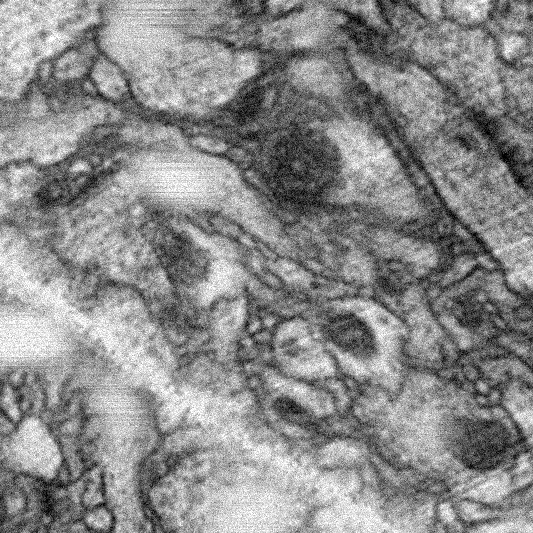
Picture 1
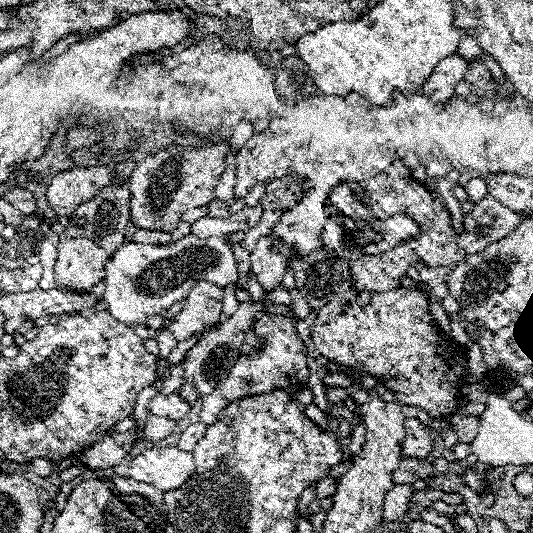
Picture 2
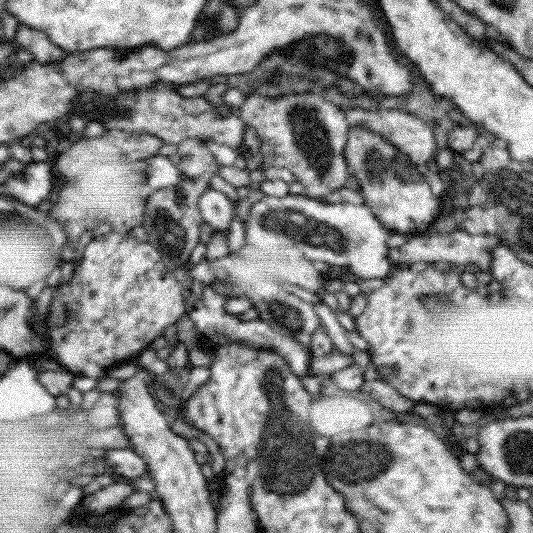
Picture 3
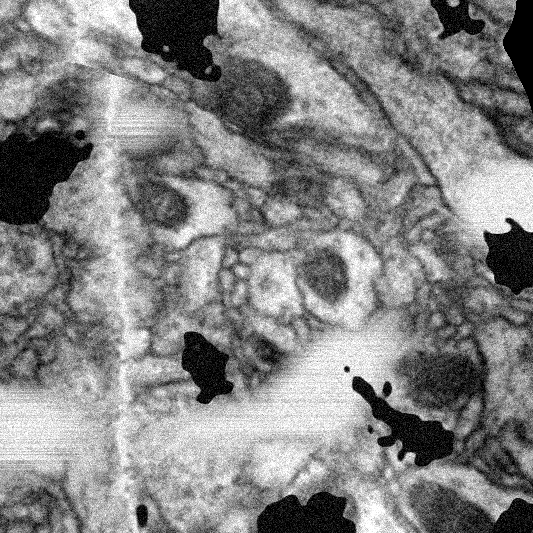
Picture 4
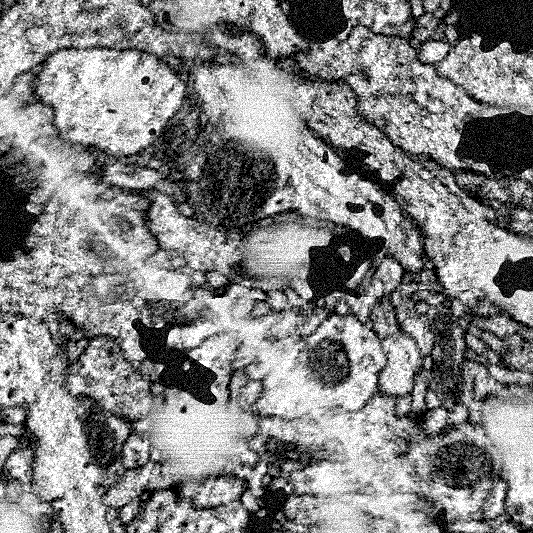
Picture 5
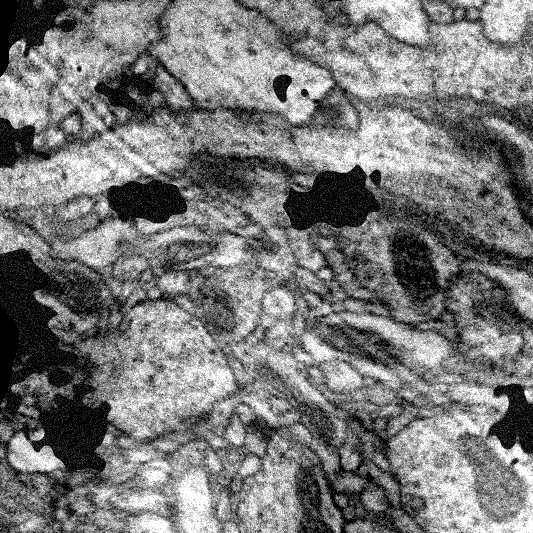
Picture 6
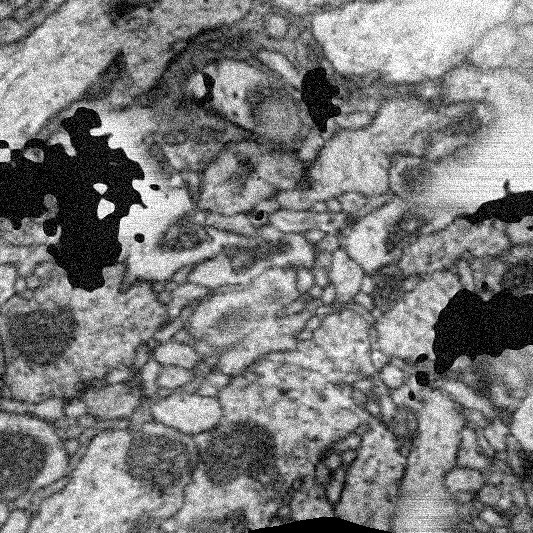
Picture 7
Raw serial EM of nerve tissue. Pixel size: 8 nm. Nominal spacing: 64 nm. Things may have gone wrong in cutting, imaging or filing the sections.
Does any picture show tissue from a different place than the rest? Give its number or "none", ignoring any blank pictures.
none

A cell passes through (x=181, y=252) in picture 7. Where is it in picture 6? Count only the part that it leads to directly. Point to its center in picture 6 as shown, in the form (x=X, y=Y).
(x=387, y=351)

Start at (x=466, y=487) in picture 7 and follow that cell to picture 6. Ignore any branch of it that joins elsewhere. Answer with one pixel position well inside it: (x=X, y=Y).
(x=138, y=501)

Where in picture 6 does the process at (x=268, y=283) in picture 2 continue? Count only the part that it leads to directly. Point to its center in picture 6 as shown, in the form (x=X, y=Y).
(x=278, y=304)

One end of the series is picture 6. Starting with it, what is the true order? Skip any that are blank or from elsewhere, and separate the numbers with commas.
6, 3, 2, 7, 1, 4, 5

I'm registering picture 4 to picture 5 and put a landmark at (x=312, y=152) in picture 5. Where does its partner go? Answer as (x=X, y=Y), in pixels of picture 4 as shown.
(x=332, y=83)

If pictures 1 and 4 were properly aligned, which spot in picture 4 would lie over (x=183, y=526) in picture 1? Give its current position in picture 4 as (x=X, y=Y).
(x=150, y=464)

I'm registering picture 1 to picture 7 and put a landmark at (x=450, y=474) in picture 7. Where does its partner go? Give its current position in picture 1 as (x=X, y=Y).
(x=108, y=514)

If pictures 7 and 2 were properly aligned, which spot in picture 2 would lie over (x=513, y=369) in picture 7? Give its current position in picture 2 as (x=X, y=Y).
(x=478, y=383)

